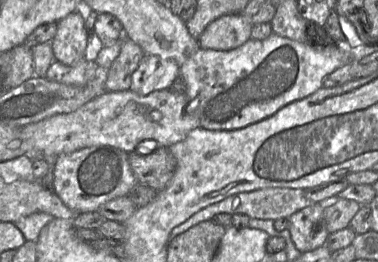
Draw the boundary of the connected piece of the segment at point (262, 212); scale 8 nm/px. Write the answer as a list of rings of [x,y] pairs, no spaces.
[[[264,188],[251,192],[243,192],[236,195],[229,196],[224,200],[212,204],[194,215],[182,224],[175,227],[169,236],[170,240],[186,232],[191,227],[212,219],[215,215],[220,213],[227,213],[231,215],[244,214],[250,219],[263,219],[263,220],[277,220],[280,218],[289,218],[291,215],[300,211],[301,209],[310,205],[310,201],[305,195],[304,189],[292,189],[292,188]]]

